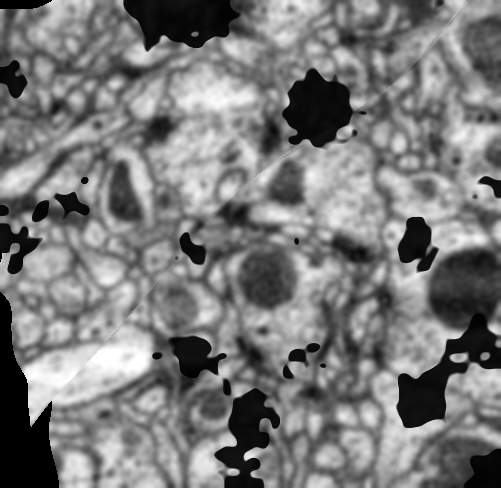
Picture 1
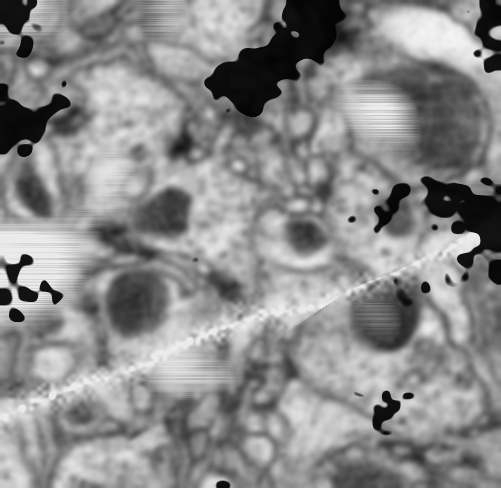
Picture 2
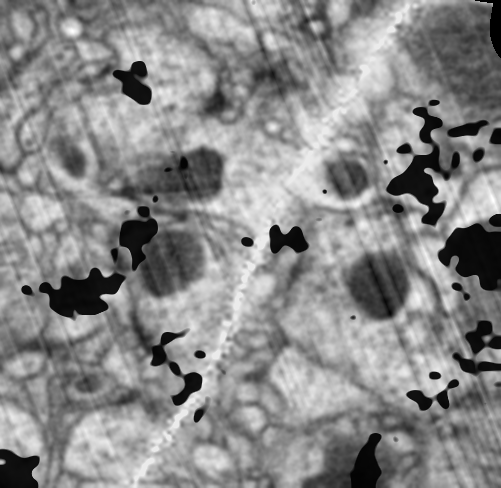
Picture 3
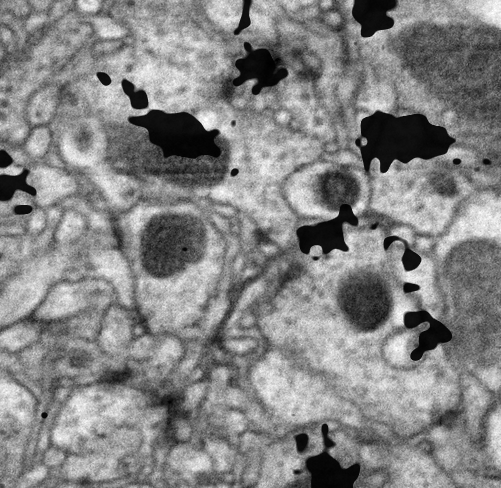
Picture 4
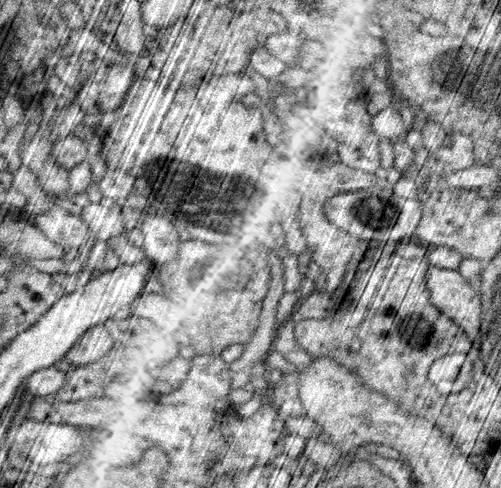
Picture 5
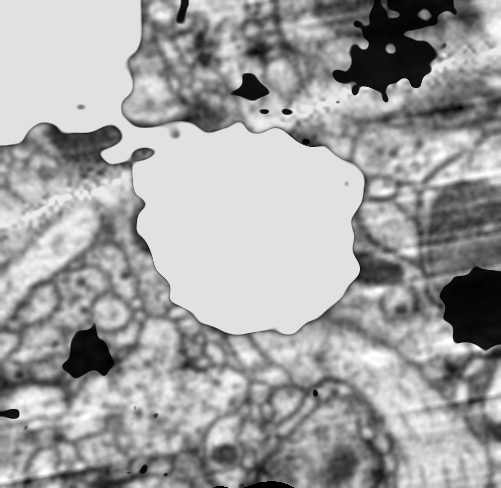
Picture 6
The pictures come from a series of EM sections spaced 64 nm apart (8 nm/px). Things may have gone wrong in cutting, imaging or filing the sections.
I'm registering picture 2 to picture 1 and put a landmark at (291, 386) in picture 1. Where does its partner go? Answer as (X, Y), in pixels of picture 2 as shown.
(166, 402)

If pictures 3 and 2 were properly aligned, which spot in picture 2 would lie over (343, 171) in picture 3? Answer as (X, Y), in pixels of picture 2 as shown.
(299, 230)

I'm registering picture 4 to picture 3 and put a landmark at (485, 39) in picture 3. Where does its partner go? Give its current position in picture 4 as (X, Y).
(487, 59)

